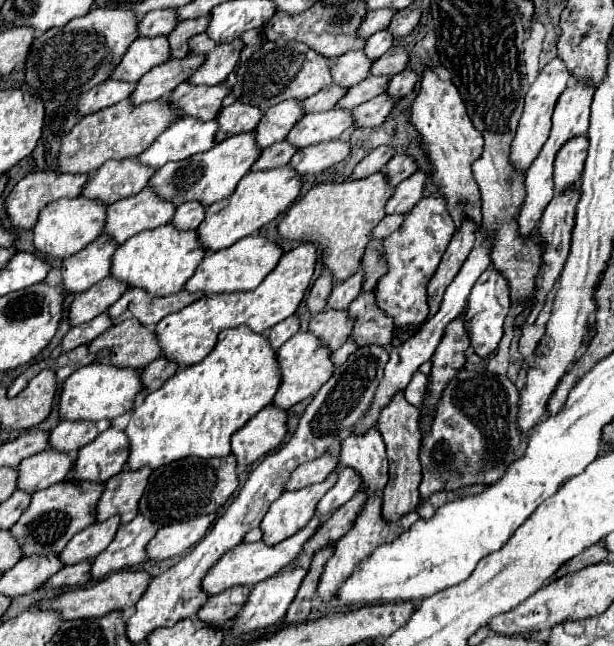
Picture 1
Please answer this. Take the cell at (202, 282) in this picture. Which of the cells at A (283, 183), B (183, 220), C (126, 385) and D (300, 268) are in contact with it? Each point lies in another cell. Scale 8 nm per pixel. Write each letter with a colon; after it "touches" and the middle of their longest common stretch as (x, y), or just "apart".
A: touches (232, 244)
B: apart
C: apart
D: touches (248, 289)

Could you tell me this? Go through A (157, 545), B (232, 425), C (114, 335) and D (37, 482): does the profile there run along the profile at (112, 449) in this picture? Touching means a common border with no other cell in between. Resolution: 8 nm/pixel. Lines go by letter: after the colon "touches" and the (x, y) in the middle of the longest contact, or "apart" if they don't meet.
A: apart
B: touches (127, 448)
C: apart
D: touches (72, 466)

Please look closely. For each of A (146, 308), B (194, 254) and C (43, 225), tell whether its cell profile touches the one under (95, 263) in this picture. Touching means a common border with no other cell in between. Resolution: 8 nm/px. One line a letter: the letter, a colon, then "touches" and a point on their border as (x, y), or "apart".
A: apart
B: touches (110, 260)
C: touches (82, 248)

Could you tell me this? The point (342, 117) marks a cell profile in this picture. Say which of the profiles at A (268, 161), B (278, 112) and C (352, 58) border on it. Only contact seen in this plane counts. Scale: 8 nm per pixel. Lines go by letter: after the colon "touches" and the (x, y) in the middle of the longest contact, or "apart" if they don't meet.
A: touches (292, 143)
B: touches (293, 126)
C: apart

